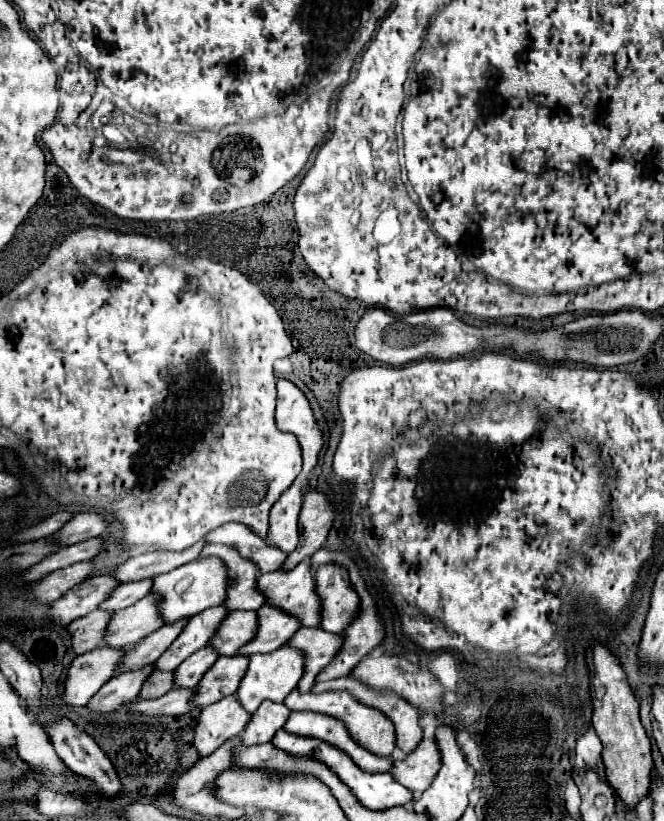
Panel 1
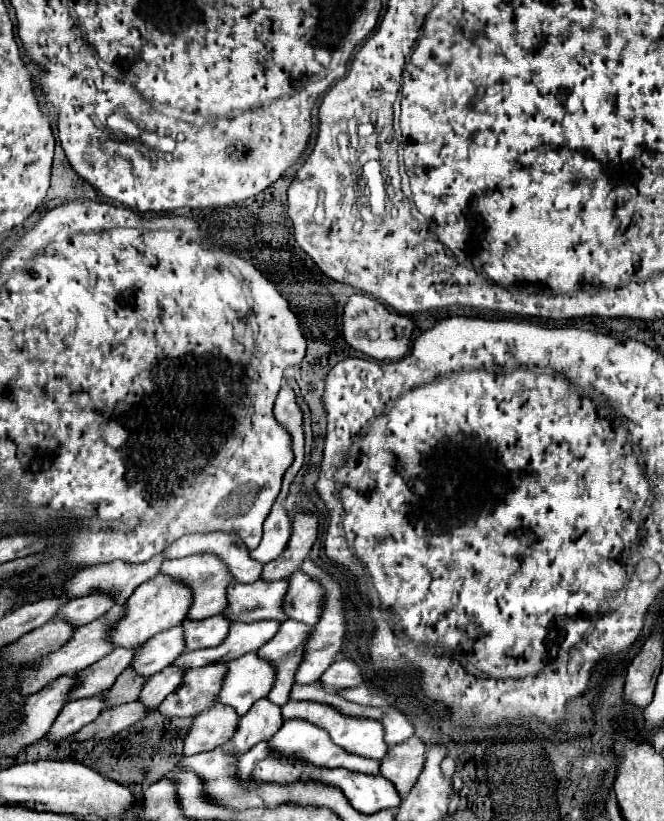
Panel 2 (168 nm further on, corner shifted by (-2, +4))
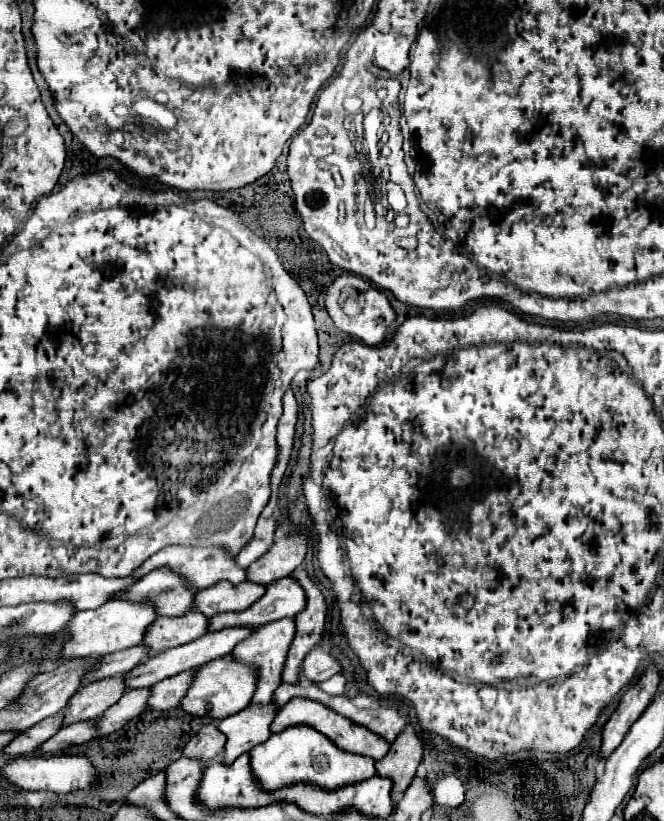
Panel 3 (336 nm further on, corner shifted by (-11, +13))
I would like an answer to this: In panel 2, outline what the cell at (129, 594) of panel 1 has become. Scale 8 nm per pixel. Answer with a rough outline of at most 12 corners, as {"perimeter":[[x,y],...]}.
{"perimeter":[[103,591],[71,599],[57,619],[79,627],[99,619],[113,605]]}

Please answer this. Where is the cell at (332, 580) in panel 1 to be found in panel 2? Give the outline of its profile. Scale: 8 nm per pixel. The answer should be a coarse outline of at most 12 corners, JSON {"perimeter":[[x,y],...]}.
{"perimeter":[[295,571],[285,611],[307,625],[319,623],[323,587]]}

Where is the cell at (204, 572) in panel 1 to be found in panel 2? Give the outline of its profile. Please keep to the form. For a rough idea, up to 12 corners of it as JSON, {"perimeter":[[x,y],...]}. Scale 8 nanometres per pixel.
{"perimeter":[[169,575],[141,583],[113,641],[135,647],[187,617],[191,591]]}

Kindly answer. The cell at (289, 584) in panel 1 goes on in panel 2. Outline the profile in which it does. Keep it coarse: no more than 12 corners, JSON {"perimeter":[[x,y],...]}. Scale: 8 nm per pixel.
{"perimeter":[[287,579],[231,583],[233,621],[287,621]]}

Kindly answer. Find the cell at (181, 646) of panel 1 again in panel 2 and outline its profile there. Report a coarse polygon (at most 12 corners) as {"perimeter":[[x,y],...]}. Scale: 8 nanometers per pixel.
{"perimeter":[[183,625],[149,639],[135,655],[141,675],[155,675],[185,651]]}

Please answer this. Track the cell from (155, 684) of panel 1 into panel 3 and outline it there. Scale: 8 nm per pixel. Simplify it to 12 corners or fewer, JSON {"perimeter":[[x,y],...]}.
{"perimeter":[[118,676],[84,686],[68,700],[62,726],[98,718],[124,692]]}

